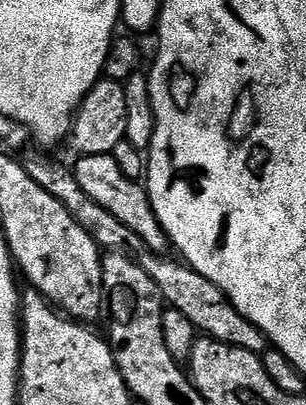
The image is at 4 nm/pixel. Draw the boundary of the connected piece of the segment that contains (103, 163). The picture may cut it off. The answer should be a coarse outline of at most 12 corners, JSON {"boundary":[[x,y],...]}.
{"boundary":[[83,155],[80,189],[150,251],[171,246],[145,186],[113,155]]}

